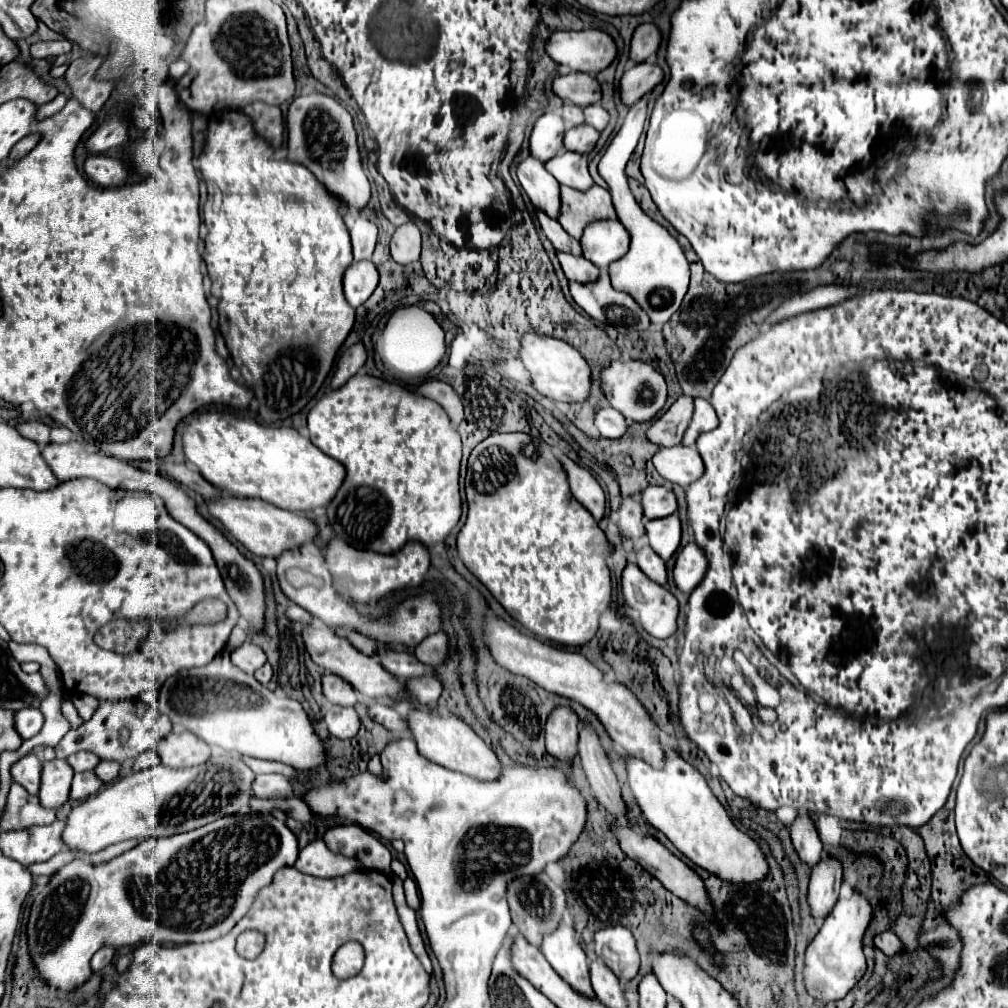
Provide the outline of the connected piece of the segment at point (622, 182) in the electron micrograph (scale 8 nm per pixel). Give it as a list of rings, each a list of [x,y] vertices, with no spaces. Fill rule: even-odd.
[[[641,99],[637,105],[633,105],[629,109],[623,127],[611,139],[605,155],[601,157],[599,175],[607,181],[617,217],[631,235],[631,249],[627,251],[627,255],[609,265],[611,283],[615,289],[627,291],[637,301],[637,305],[649,315],[649,319],[655,327],[663,327],[671,319],[671,315],[679,309],[679,305],[687,293],[689,263],[685,259],[685,253],[683,253],[679,241],[663,225],[653,221],[639,207],[639,203],[635,201],[635,197],[627,185],[625,165],[631,159],[631,155],[639,143],[639,137],[645,127],[645,119],[647,119],[647,99]]]

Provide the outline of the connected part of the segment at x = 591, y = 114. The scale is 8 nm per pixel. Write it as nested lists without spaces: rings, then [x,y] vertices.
[[[599,103],[585,107],[583,113],[585,113],[585,123],[595,127],[597,131],[603,131],[607,127],[607,123],[609,123],[609,113]]]

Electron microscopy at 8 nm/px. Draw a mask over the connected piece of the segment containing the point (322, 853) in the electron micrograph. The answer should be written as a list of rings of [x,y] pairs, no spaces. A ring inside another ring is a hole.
[[[319,838],[309,842],[299,853],[295,861],[295,869],[313,877],[343,877],[351,871],[361,871],[363,865],[355,857],[347,857],[331,851],[325,842]]]

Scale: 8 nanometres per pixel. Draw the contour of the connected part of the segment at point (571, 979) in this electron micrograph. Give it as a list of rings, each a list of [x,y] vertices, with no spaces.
[[[569,919],[559,921],[559,927],[553,933],[547,933],[547,937],[543,937],[541,953],[561,975],[563,981],[567,981],[579,993],[595,997],[589,983],[589,963],[585,951],[575,939],[575,929]]]

